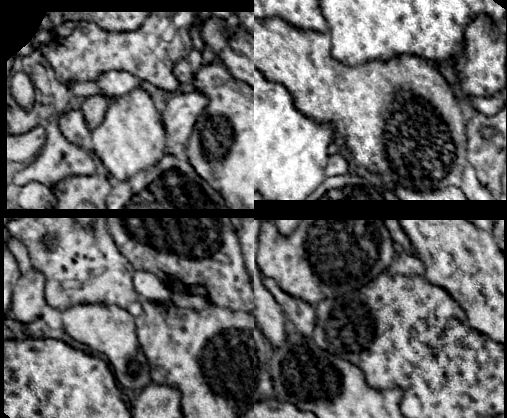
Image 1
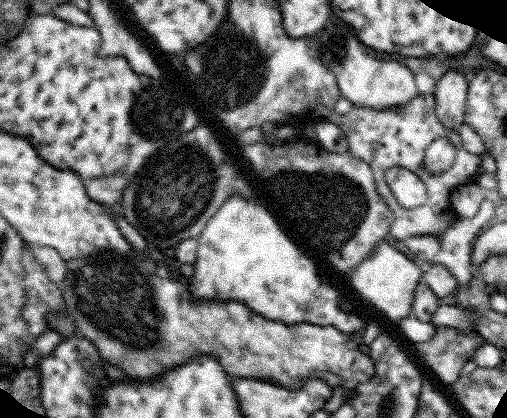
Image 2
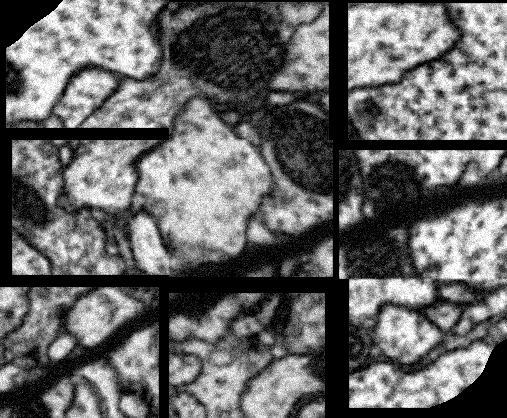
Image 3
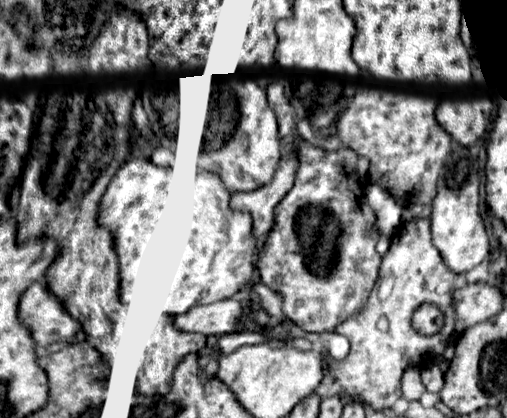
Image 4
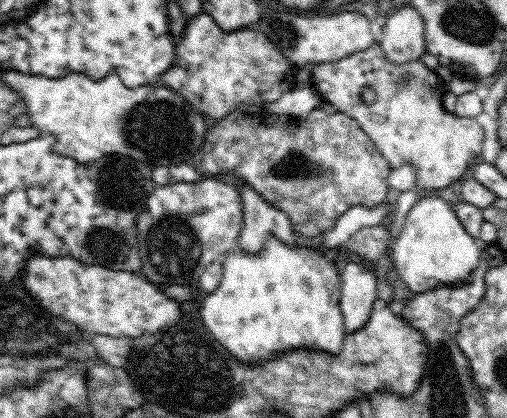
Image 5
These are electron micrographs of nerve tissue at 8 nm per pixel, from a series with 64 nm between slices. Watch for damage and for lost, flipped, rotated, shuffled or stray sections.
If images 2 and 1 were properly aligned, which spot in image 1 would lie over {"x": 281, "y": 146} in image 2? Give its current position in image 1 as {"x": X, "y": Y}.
{"x": 194, "y": 285}

